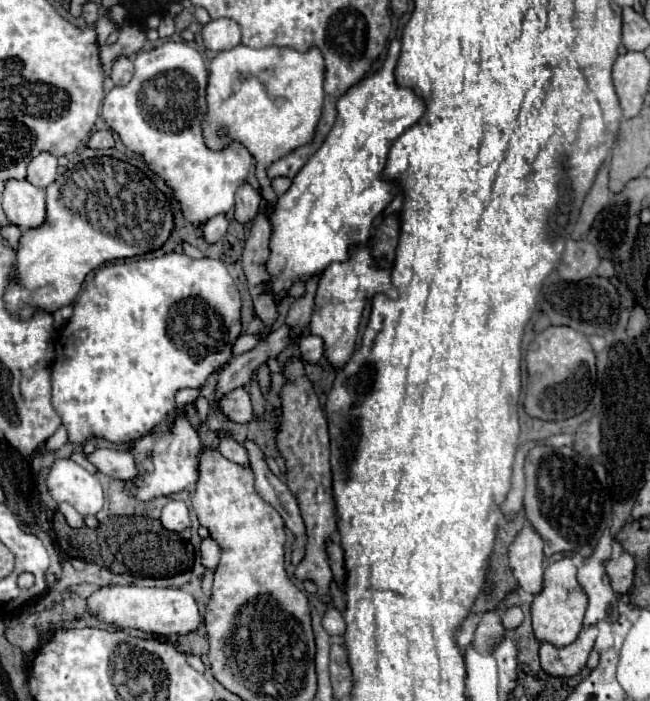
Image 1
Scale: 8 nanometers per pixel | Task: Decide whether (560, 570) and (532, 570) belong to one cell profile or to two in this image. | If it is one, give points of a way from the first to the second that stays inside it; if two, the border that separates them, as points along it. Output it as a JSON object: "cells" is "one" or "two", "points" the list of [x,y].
{"cells":"two","points":[[531,598],[535,598],[537,595],[539,595],[539,593],[543,592],[543,579],[546,565]]}

